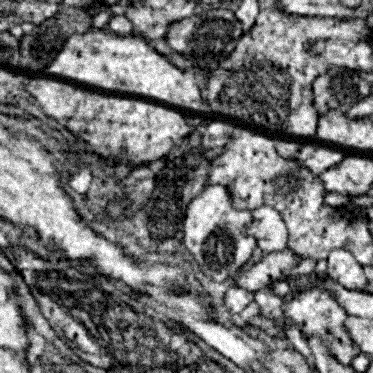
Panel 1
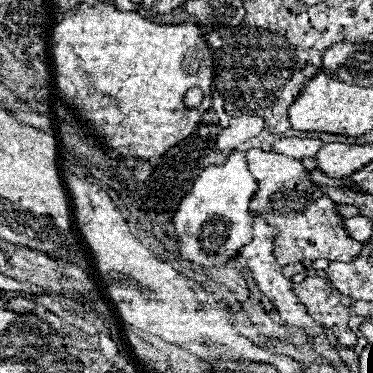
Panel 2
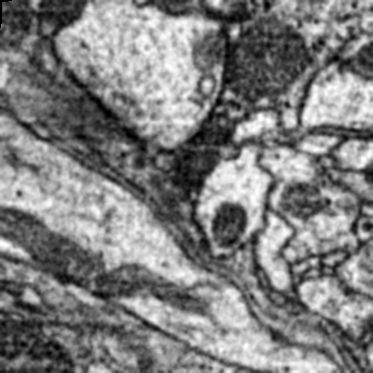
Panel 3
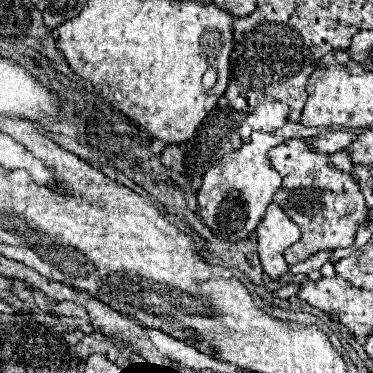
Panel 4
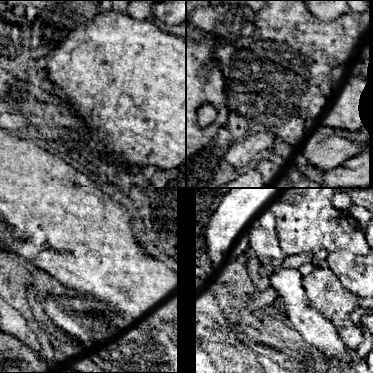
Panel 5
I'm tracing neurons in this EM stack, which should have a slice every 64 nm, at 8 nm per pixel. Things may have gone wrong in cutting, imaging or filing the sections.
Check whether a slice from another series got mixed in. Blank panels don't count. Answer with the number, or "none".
none

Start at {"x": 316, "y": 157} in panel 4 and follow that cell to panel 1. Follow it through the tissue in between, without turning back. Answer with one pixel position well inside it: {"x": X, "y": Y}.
{"x": 248, "y": 164}

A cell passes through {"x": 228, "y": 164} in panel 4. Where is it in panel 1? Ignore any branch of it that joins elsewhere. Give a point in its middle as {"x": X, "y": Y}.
{"x": 215, "y": 233}

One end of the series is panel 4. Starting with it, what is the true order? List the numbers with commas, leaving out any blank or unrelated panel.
4, 3, 2, 5, 1

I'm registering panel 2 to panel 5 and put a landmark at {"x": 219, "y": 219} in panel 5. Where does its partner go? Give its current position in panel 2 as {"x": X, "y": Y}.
{"x": 185, "y": 211}

